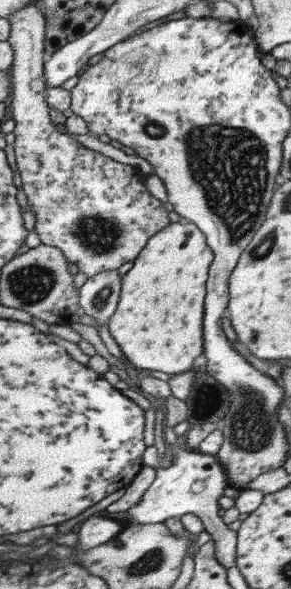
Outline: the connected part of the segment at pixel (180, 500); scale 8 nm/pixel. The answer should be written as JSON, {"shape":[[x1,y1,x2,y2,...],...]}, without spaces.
{"shape":[[181,443,168,445,169,452,174,453,175,459,170,467,156,470,156,479,145,491,141,501,128,509,131,523,161,523,172,517,193,513,202,519,204,529,211,534,215,544,214,556,227,570,236,565,237,532,233,531,219,516,219,499,223,490,229,487,229,478,224,467,214,455,191,451]]}

